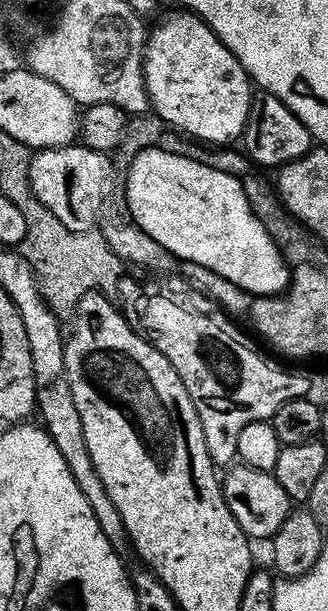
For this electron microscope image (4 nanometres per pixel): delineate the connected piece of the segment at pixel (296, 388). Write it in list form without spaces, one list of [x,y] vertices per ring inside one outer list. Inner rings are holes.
[[[130,277],[119,281],[118,294],[131,299],[135,306],[135,315],[139,318],[137,327],[152,345],[177,369],[193,405],[197,409],[197,417],[201,421],[201,429],[205,433],[205,445],[209,449],[209,457],[216,465],[227,465],[237,456],[237,436],[245,425],[253,421],[269,421],[285,401],[305,399],[312,394],[311,379],[307,375],[298,375],[295,371],[286,371],[278,367],[271,359],[266,359],[233,324],[230,318],[219,315],[202,315],[199,311],[190,311],[171,299],[142,299],[139,287]]]

